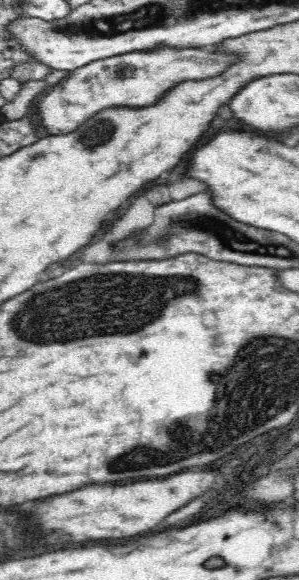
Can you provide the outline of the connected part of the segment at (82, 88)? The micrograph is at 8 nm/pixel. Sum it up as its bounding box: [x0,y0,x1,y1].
[40,48,234,134]

